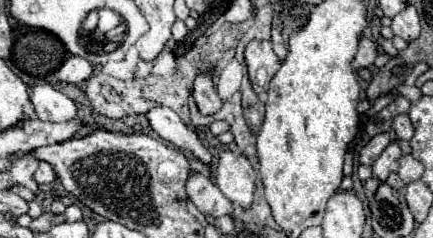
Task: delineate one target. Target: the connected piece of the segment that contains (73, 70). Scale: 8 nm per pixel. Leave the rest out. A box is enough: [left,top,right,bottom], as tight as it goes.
[54,55,92,83]

